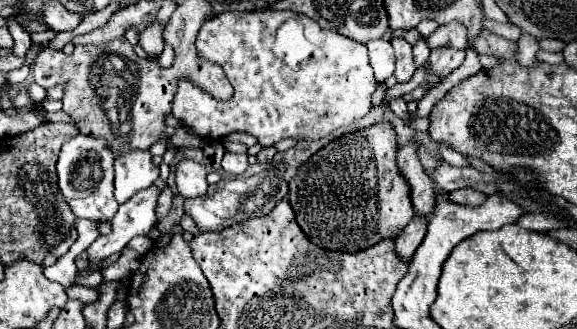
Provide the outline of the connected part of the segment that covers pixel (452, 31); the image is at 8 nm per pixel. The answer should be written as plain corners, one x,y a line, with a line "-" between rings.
454,22
454,26
440,26
434,34
426,38
426,44
430,50
436,48
462,50
466,46
466,28
458,22

